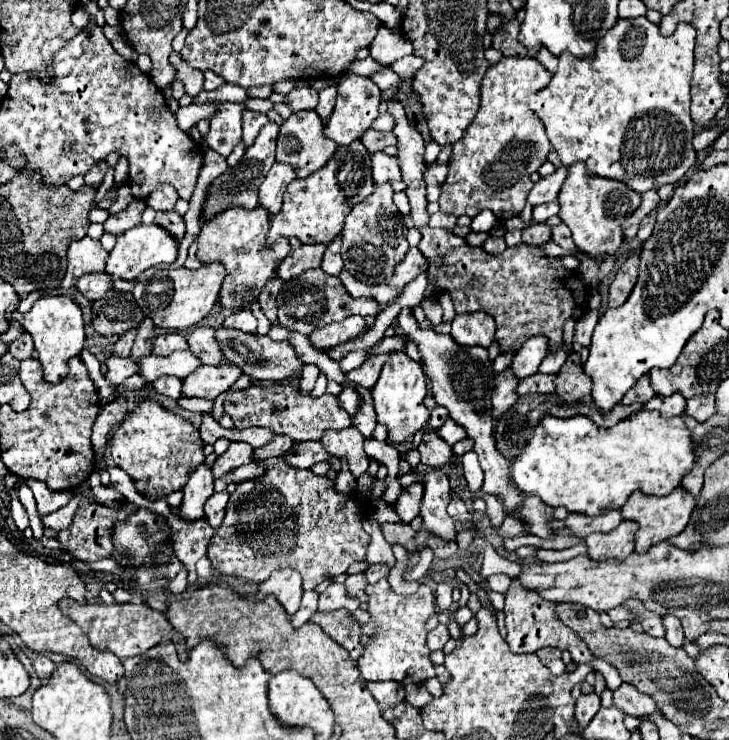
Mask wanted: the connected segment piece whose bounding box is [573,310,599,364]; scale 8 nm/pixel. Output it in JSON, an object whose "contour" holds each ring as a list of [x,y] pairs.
{"contour":[[[589,310],[583,318],[579,318],[576,322],[573,336],[573,350],[574,352],[579,352],[582,364],[588,358],[589,346],[597,320],[599,320],[599,312],[597,310]]]}

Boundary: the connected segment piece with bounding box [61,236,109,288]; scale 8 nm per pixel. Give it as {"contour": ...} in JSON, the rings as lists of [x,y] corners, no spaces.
{"contour":[[[85,236],[83,240],[77,240],[75,244],[71,244],[67,258],[69,258],[69,268],[67,274],[61,282],[63,288],[71,288],[75,286],[75,282],[87,274],[87,272],[101,272],[105,270],[105,260],[107,260],[109,252],[103,250],[99,240],[93,240],[89,236]]]}

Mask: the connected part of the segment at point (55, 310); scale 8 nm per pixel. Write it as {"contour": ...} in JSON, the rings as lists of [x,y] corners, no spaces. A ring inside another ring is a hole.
{"contour":[[[47,296],[39,298],[31,312],[13,312],[13,320],[17,320],[33,338],[37,358],[43,366],[43,376],[47,382],[57,384],[67,376],[67,360],[79,356],[85,346],[85,332],[83,332],[83,312],[81,306],[71,296]]]}

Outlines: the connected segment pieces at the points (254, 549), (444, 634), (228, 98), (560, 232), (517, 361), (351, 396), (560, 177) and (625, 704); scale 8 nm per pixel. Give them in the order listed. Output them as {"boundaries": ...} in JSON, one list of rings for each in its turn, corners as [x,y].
{"boundaries":[[[[267,458],[263,464],[263,476],[237,484],[237,490],[229,498],[223,524],[209,542],[207,558],[217,572],[241,576],[249,582],[263,582],[273,570],[293,568],[303,576],[303,588],[309,590],[327,576],[343,574],[353,562],[365,560],[369,534],[363,530],[363,512],[367,508],[355,500],[353,492],[337,492],[335,482],[327,476],[317,476],[311,468],[289,466],[283,458]]],[[[439,624],[437,628],[433,628],[427,636],[427,646],[431,650],[441,650],[445,646],[445,642],[449,640],[449,630],[445,624]]],[[[223,84],[223,86],[219,86],[213,92],[205,92],[203,90],[199,96],[201,96],[203,104],[211,102],[211,100],[221,100],[221,102],[243,102],[243,100],[247,100],[245,88],[235,86],[235,84]]],[[[559,224],[559,226],[553,226],[553,238],[551,238],[555,244],[559,244],[561,248],[569,250],[569,252],[579,252],[579,248],[573,244],[573,238],[571,238],[571,230],[565,226],[565,224]]],[[[531,336],[525,340],[525,344],[517,350],[515,358],[513,358],[513,372],[519,378],[527,378],[531,374],[537,372],[541,360],[547,356],[549,348],[547,348],[547,338],[545,336]]],[[[345,386],[337,398],[339,398],[339,406],[341,406],[349,416],[355,416],[355,414],[357,414],[357,410],[359,410],[359,406],[361,406],[361,394],[359,394],[353,386]]],[[[561,166],[561,168],[557,168],[551,176],[541,178],[541,180],[533,186],[533,190],[529,192],[527,202],[529,202],[531,206],[537,206],[537,204],[549,204],[549,202],[557,200],[565,176],[567,176],[567,168]]],[[[625,682],[613,692],[613,706],[621,708],[625,714],[635,718],[657,712],[655,702],[647,694],[639,692],[637,688],[633,688],[633,684],[625,684]]]]}

